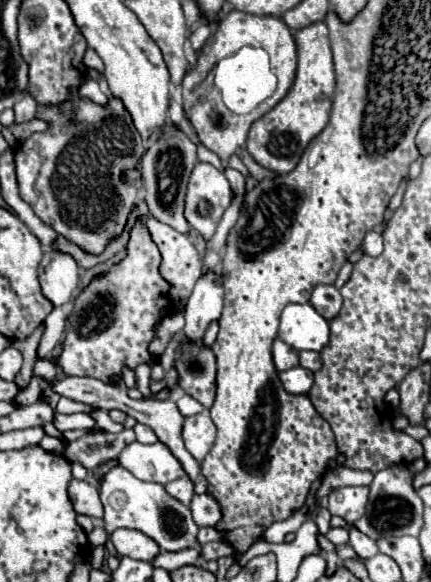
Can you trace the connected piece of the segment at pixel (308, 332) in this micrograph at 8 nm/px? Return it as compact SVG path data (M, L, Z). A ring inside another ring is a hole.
M289 304L281 314L279 338L297 352L319 352L329 342L329 322L311 304Z

